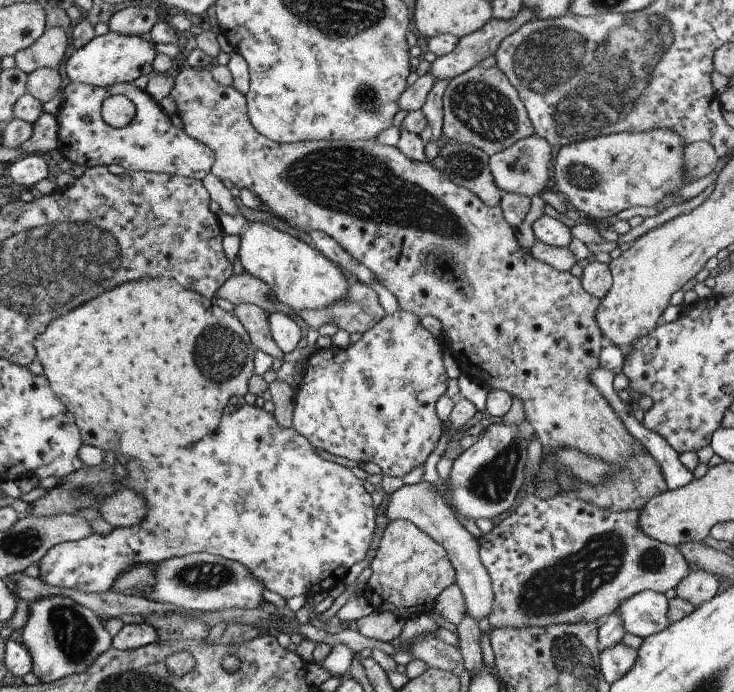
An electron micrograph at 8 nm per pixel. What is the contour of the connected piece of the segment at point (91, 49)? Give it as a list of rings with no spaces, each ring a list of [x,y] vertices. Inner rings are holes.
[[[108,31],[104,35],[94,36],[73,52],[63,66],[63,72],[69,82],[83,82],[91,86],[131,83],[139,76],[153,72],[151,64],[155,55],[151,40],[146,41],[141,36],[127,36]]]

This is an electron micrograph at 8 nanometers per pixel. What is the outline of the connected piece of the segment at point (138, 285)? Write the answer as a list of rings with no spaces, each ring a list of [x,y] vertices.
[[[141,278],[131,282],[123,282],[119,286],[113,286],[105,290],[101,296],[89,298],[82,305],[51,318],[47,326],[43,328],[41,334],[37,334],[32,340],[35,348],[35,358],[41,364],[43,375],[47,379],[49,388],[55,394],[55,398],[69,410],[73,415],[75,424],[79,429],[81,444],[85,446],[95,446],[102,452],[112,452],[118,460],[139,460],[144,468],[151,468],[153,458],[161,458],[166,451],[179,446],[189,446],[197,440],[201,440],[212,434],[220,423],[221,412],[227,406],[231,396],[243,397],[247,393],[247,380],[253,374],[253,353],[254,346],[251,344],[247,331],[241,326],[241,322],[236,316],[221,309],[213,303],[213,300],[207,300],[199,293],[179,286],[171,278]]]

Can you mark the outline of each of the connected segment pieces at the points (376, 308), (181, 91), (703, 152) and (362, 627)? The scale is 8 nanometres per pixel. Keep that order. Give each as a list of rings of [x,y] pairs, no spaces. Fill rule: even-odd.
[[[350,282],[347,296],[343,300],[333,302],[327,308],[315,310],[300,310],[298,318],[309,328],[316,329],[323,324],[335,324],[338,329],[349,334],[363,334],[384,316],[383,308],[379,306],[377,294],[371,286]]]
[[[184,65],[184,68],[174,76],[173,88],[169,90],[169,96],[175,103],[175,113],[179,116],[182,123],[182,129],[185,134],[205,144],[215,154],[210,173],[217,180],[229,180],[236,188],[245,188],[254,193],[259,198],[261,205],[270,209],[277,218],[284,220],[292,228],[299,232],[322,232],[332,238],[342,249],[347,251],[352,258],[361,263],[369,272],[375,274],[379,284],[383,285],[398,301],[399,310],[405,310],[411,314],[417,314],[419,318],[424,316],[433,316],[441,323],[441,337],[446,341],[447,349],[460,365],[461,374],[467,378],[473,378],[487,390],[505,390],[511,398],[517,398],[523,404],[523,412],[527,422],[531,424],[535,438],[540,442],[540,452],[549,454],[553,448],[573,448],[581,450],[583,454],[589,454],[591,458],[601,458],[603,462],[617,464],[619,470],[613,476],[607,476],[601,480],[597,486],[573,486],[573,478],[569,474],[557,474],[557,484],[560,492],[572,496],[577,500],[588,503],[589,505],[599,506],[605,510],[640,510],[645,506],[645,502],[653,496],[663,494],[666,491],[666,484],[661,476],[661,470],[657,462],[651,458],[648,452],[643,450],[644,446],[635,441],[634,437],[625,430],[623,422],[615,416],[615,412],[609,408],[605,398],[597,392],[597,388],[589,382],[589,372],[598,367],[598,354],[602,346],[601,330],[597,328],[595,322],[595,310],[599,306],[600,300],[587,294],[581,286],[579,277],[575,277],[569,271],[556,271],[544,262],[539,262],[531,256],[528,249],[524,249],[517,238],[515,238],[514,229],[509,226],[503,218],[502,210],[498,206],[490,207],[475,194],[471,194],[467,188],[457,186],[443,174],[442,170],[430,161],[417,162],[409,160],[403,156],[398,148],[393,146],[377,144],[372,140],[320,140],[303,141],[294,143],[276,143],[270,141],[265,136],[261,136],[249,124],[247,120],[246,100],[244,94],[239,94],[232,85],[223,86],[211,76],[211,68],[195,68]]]
[[[705,141],[687,143],[683,150],[683,166],[685,166],[685,178],[689,183],[707,176],[713,172],[717,164],[717,154],[713,146]]]
[[[373,610],[367,616],[355,620],[357,632],[365,638],[375,638],[383,642],[391,642],[401,636],[405,619],[394,617],[390,612]]]

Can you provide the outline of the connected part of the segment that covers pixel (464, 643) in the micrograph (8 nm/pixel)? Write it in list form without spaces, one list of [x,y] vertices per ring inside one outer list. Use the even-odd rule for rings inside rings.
[[[463,610],[463,618],[456,626],[456,634],[459,636],[459,652],[463,658],[465,670],[469,676],[473,676],[481,668],[481,650],[479,649],[479,632],[477,622],[467,616]]]

